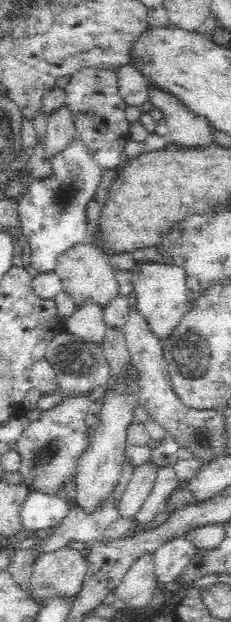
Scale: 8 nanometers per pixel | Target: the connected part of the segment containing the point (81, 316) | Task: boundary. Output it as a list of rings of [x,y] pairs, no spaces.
[[[85,301],[63,323],[67,333],[75,335],[89,345],[101,346],[107,334],[107,327],[102,319],[103,311],[93,301]]]

